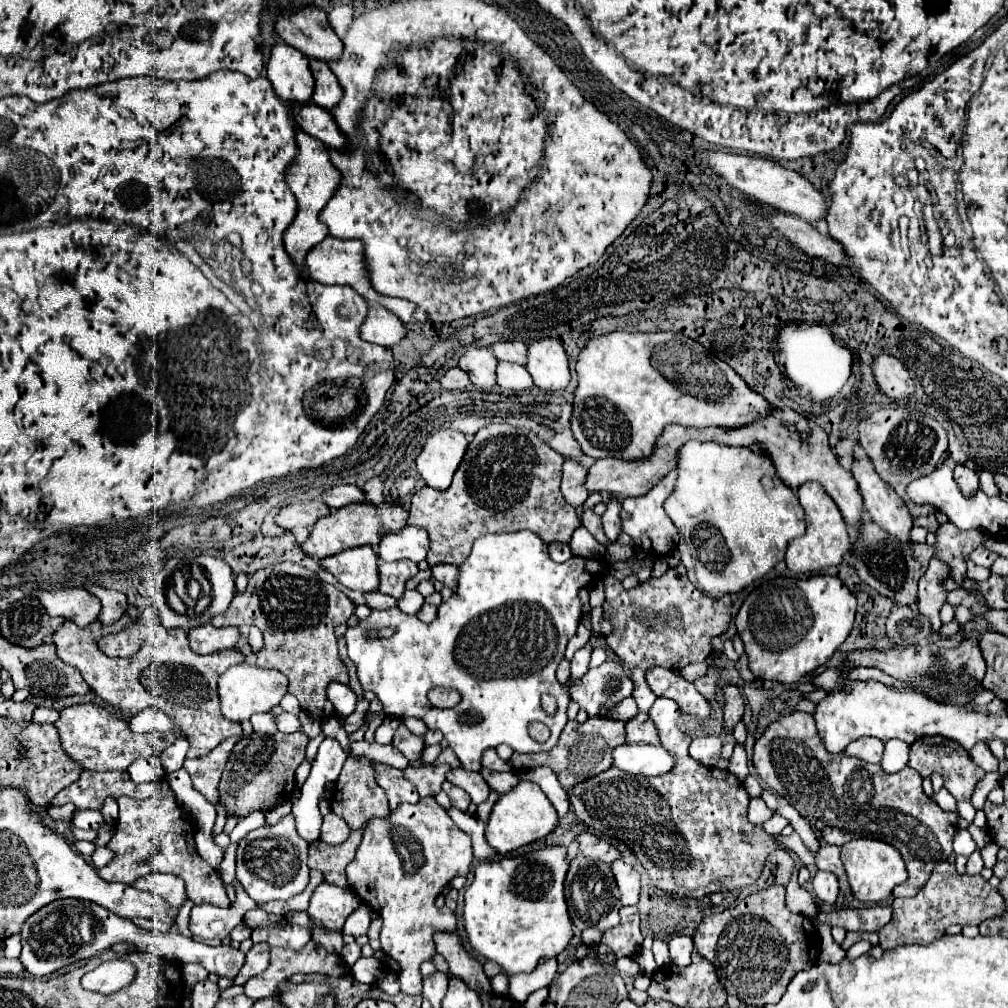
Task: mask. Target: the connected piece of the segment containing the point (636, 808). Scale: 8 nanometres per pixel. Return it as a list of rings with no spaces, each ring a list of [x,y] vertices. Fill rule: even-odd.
[[[656,698],[648,714],[658,728],[660,742],[664,744],[666,750],[670,750],[672,758],[676,758],[674,770],[664,776],[646,778],[646,776],[630,776],[616,768],[610,768],[598,774],[596,778],[588,778],[576,784],[568,792],[568,800],[576,818],[584,822],[588,830],[596,836],[608,832],[610,836],[622,840],[634,852],[638,862],[646,868],[652,884],[668,894],[700,900],[714,892],[752,886],[752,882],[756,882],[764,870],[768,852],[762,854],[758,850],[760,844],[758,834],[762,834],[762,828],[748,824],[747,810],[750,796],[744,790],[742,782],[730,770],[706,768],[688,754],[690,734],[680,728],[682,710],[678,702],[670,698]]]

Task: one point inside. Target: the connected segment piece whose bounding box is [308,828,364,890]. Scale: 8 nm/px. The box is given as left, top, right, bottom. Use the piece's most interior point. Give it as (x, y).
(331, 860)

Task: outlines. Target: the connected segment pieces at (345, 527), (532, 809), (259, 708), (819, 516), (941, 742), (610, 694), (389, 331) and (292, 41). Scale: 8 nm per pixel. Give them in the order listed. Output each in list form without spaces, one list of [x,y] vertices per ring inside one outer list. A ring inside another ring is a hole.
[[[350,504],[346,508],[338,508],[334,510],[330,516],[324,516],[316,522],[312,534],[308,536],[308,540],[302,544],[302,550],[310,556],[310,558],[326,558],[326,556],[332,556],[332,554],[338,554],[342,550],[350,550],[350,548],[356,548],[356,546],[378,546],[380,544],[380,538],[388,532],[396,532],[396,530],[402,530],[406,526],[406,518],[408,518],[408,512],[400,506],[400,504],[384,504],[382,508],[380,506],[374,506],[374,504]]]
[[[522,780],[512,792],[504,794],[492,814],[490,820],[486,824],[486,840],[492,848],[496,848],[502,856],[510,854],[512,850],[518,850],[522,846],[528,846],[544,836],[548,836],[558,824],[558,816],[556,810],[552,806],[552,802],[546,798],[546,794],[540,790],[538,784]]]
[[[244,662],[238,666],[228,668],[218,680],[218,694],[220,694],[220,708],[224,718],[230,722],[250,720],[256,712],[270,712],[280,700],[288,694],[288,678],[278,670],[262,670],[252,662]]]
[[[818,482],[802,484],[796,494],[806,512],[806,534],[790,542],[788,552],[786,552],[788,568],[796,576],[814,576],[814,574],[818,574],[818,570],[840,566],[852,550],[852,540],[846,532],[846,524],[842,520],[838,506],[834,504],[834,500],[824,492],[824,488]]]
[[[942,736],[920,738],[918,742],[914,742],[912,750],[910,750],[910,762],[908,762],[908,766],[912,766],[920,776],[930,776],[932,772],[940,772],[942,778],[944,778],[946,790],[956,800],[970,800],[976,782],[984,776],[984,770],[980,770],[978,766],[972,764],[968,752],[958,742],[952,742],[950,738],[942,738]]]
[[[604,662],[602,666],[588,670],[582,682],[572,684],[572,698],[590,716],[596,716],[602,706],[614,706],[626,696],[632,696],[634,682],[616,662]]]
[[[372,304],[370,312],[362,324],[362,334],[366,342],[374,342],[386,348],[392,348],[406,336],[406,326],[392,314],[390,310],[384,310],[380,304]]]
[[[304,8],[300,12],[286,10],[278,22],[276,32],[286,44],[300,50],[310,60],[334,62],[342,54],[342,40],[330,28],[324,10]]]

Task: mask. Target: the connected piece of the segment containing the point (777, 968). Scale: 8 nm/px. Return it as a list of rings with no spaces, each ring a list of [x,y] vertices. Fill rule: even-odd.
[[[784,886],[754,892],[744,898],[740,906],[704,916],[692,936],[698,952],[710,952],[710,962],[726,992],[750,1006],[776,1004],[792,980],[792,974],[812,968],[818,960],[820,936],[814,924],[802,914],[792,914],[786,908],[784,894]]]

